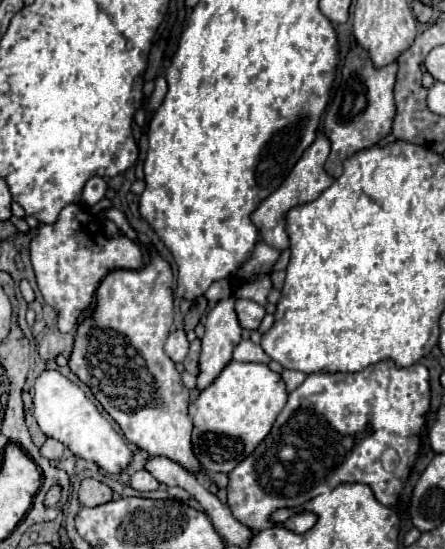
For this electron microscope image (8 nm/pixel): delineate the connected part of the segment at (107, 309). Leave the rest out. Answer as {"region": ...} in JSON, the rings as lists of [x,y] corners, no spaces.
{"region":[[[153,257],[149,265],[137,271],[129,269],[111,271],[97,289],[95,311],[85,321],[79,323],[69,367],[85,385],[91,387],[99,403],[119,423],[121,431],[131,443],[145,449],[149,455],[163,455],[179,463],[183,469],[189,469],[189,473],[199,475],[205,473],[205,469],[201,469],[201,463],[193,453],[191,443],[193,421],[189,417],[189,389],[183,385],[181,375],[175,369],[175,363],[163,351],[163,343],[173,323],[171,283],[173,283],[171,267],[161,257]]]}

